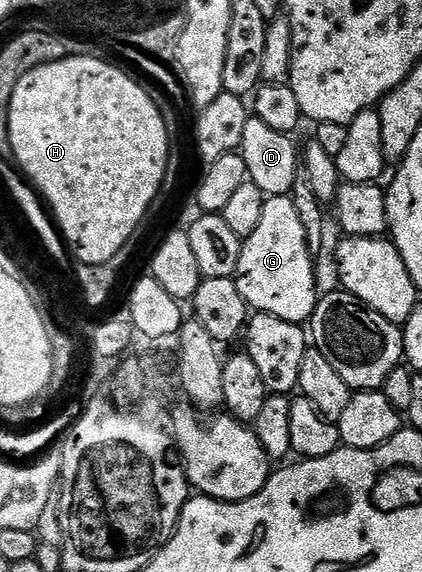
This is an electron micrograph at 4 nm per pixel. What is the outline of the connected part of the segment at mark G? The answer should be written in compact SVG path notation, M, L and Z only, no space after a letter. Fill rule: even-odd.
M291 195L267 197L258 226L254 226L254 234L243 237L240 246L234 277L238 294L242 294L249 309L303 325L311 321L318 299L312 264L314 258L308 253L306 230L302 218L298 218L298 209L294 207Z

